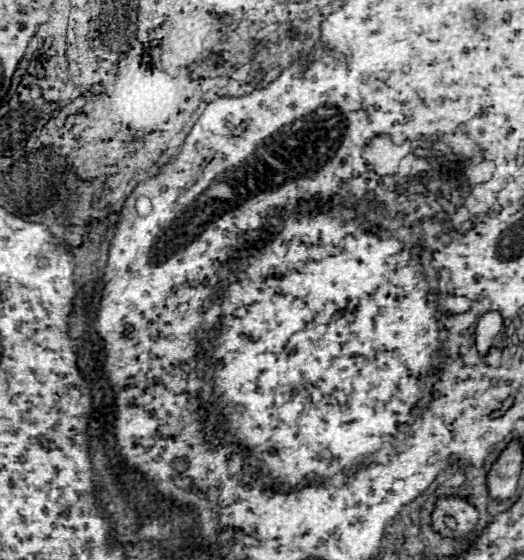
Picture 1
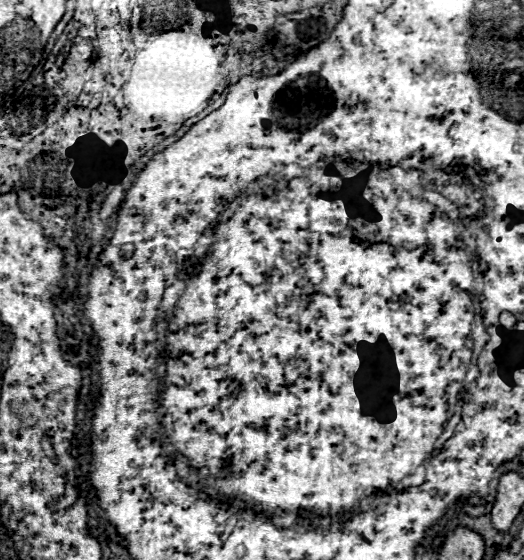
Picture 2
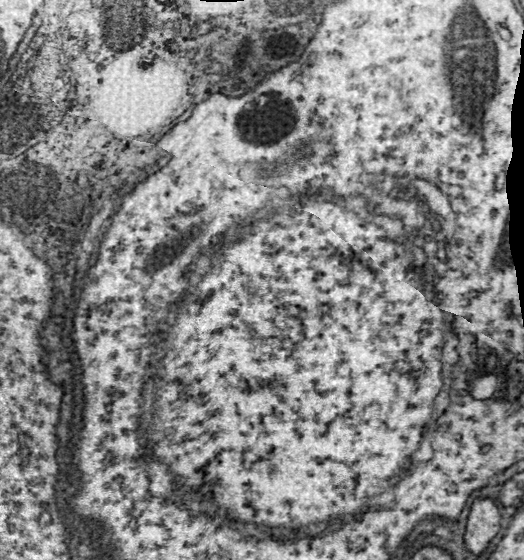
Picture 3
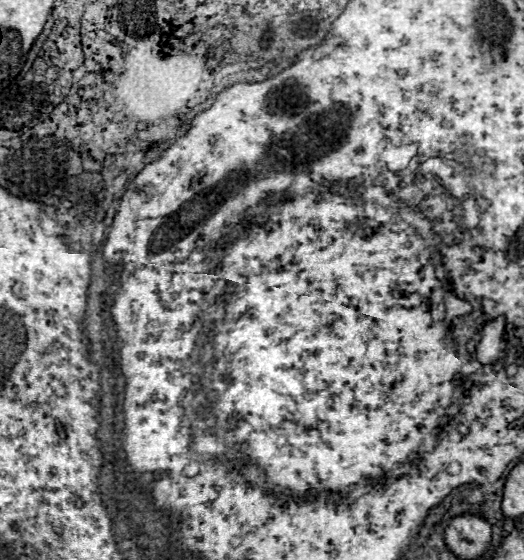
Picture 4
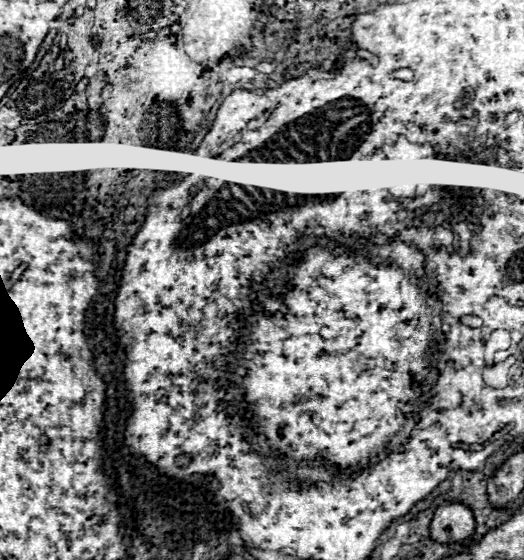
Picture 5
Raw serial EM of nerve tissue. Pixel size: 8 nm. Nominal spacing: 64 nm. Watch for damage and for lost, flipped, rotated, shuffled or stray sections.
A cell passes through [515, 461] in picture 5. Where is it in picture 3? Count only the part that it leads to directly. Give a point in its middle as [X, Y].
[484, 518]

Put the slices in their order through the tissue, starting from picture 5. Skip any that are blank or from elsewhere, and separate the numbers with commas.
5, 1, 4, 3, 2

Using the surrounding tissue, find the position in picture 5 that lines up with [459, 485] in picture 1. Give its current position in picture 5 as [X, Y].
[460, 500]

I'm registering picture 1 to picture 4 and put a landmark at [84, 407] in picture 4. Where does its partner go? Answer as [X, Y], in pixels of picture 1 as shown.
[67, 419]

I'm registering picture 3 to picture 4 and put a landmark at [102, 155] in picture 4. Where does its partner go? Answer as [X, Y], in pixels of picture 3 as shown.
[96, 179]

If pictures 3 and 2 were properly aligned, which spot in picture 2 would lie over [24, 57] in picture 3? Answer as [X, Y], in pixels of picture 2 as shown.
[57, 47]

